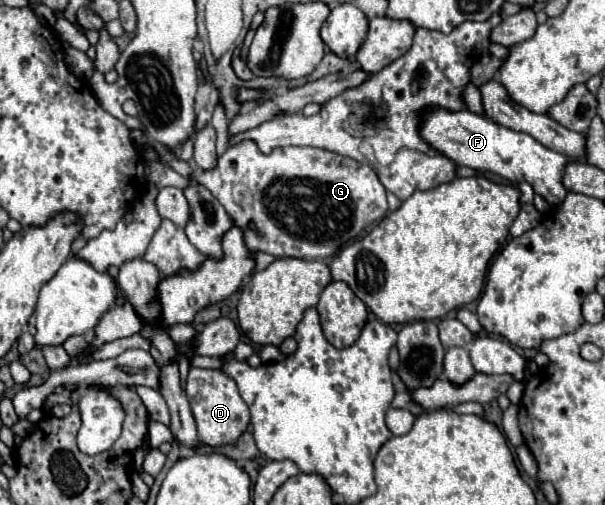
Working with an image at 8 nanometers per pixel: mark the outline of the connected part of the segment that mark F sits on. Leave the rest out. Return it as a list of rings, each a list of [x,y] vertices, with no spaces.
[[[441,109],[427,111],[423,113],[421,121],[421,137],[459,165],[495,173],[509,183],[527,181],[533,187],[533,191],[541,195],[551,207],[559,207],[567,195],[567,189],[563,187],[563,175],[569,159],[541,145],[531,135],[503,127],[491,121],[489,117],[471,113],[467,109],[457,113]]]

